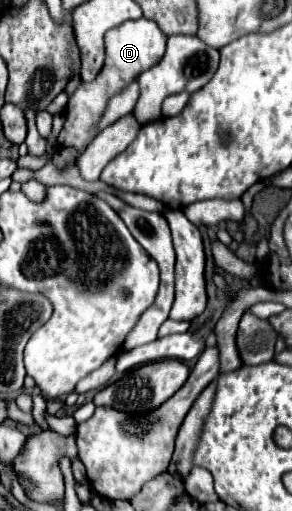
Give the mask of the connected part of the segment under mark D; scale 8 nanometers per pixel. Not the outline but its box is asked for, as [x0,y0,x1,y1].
[58,17,168,149]

